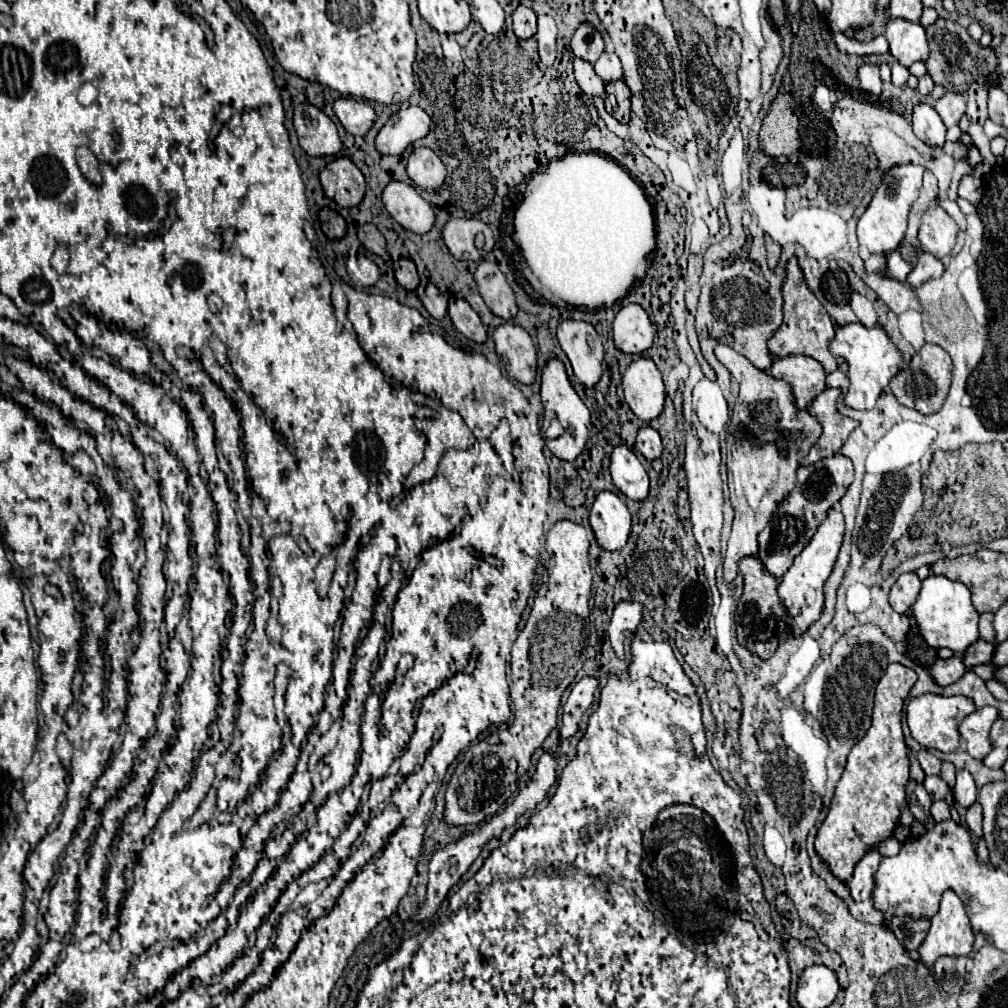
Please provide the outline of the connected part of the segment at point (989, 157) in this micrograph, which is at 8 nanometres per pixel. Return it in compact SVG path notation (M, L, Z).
M971 123L968 133L971 135L974 145L978 147L982 156L984 157L983 164L989 166L995 166L996 157L993 155L990 149L990 140L984 133L983 126L977 123Z

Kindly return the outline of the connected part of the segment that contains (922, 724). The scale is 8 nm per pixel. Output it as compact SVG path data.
M921 694L921 696L915 696L909 700L907 704L907 724L909 724L909 730L913 734L913 738L925 746L925 748L935 748L935 750L941 750L941 752L955 752L959 748L959 720L963 720L965 716L969 716L971 712L975 712L975 704L971 698L967 696L939 696L939 694Z

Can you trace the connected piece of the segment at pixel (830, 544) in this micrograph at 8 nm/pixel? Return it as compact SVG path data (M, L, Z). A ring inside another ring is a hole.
M831 508L827 518L817 528L811 542L803 548L803 552L795 558L793 566L787 570L787 574L781 578L779 584L779 598L789 610L789 628L795 636L803 634L823 612L823 586L833 572L833 564L837 560L837 554L843 544L843 532L845 532L845 520L839 508Z

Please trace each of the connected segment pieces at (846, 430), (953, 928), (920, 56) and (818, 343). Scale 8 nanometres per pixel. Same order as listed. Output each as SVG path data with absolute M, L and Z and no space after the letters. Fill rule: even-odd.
M827 388L823 394L819 394L813 400L809 412L819 418L823 426L823 434L817 440L817 444L811 448L811 452L801 460L801 466L809 466L827 456L835 456L849 438L849 434L859 426L857 420L851 420L837 410L839 396L841 396L839 388Z
M947 890L941 896L939 912L931 918L931 928L919 948L921 960L931 966L939 956L969 956L975 934L963 900Z
M891 18L887 22L885 38L889 42L891 54L897 58L901 66L911 66L913 62L925 62L929 56L925 28L917 22Z
M795 256L787 264L787 280L783 284L783 296L785 296L785 318L781 328L771 336L769 350L781 358L789 354L805 354L821 362L825 372L835 372L841 364L841 360L835 358L829 350L829 342L835 338L835 324L827 314L827 310L823 308L823 304L819 304L817 296L807 288L807 282L803 280L803 270Z

